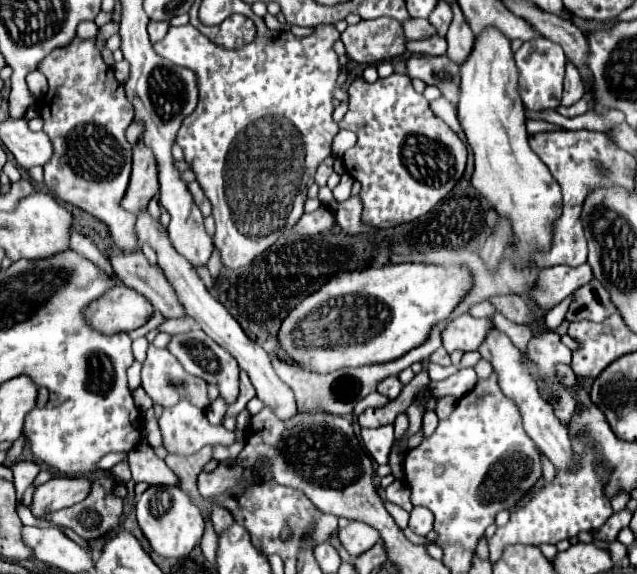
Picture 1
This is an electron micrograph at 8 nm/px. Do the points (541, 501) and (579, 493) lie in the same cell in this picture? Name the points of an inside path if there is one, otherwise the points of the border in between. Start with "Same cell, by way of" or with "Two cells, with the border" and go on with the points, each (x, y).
Same cell, by way of (551, 498), (569, 496), (577, 486)

